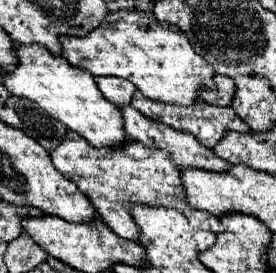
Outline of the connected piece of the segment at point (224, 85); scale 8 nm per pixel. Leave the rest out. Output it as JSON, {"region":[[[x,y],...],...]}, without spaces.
{"region":[[[214,75],[214,83],[216,87],[214,89],[202,89],[198,95],[202,101],[210,103],[210,105],[220,105],[220,107],[226,107],[230,105],[232,97],[234,97],[234,81],[230,81],[228,77],[224,75]]]}

